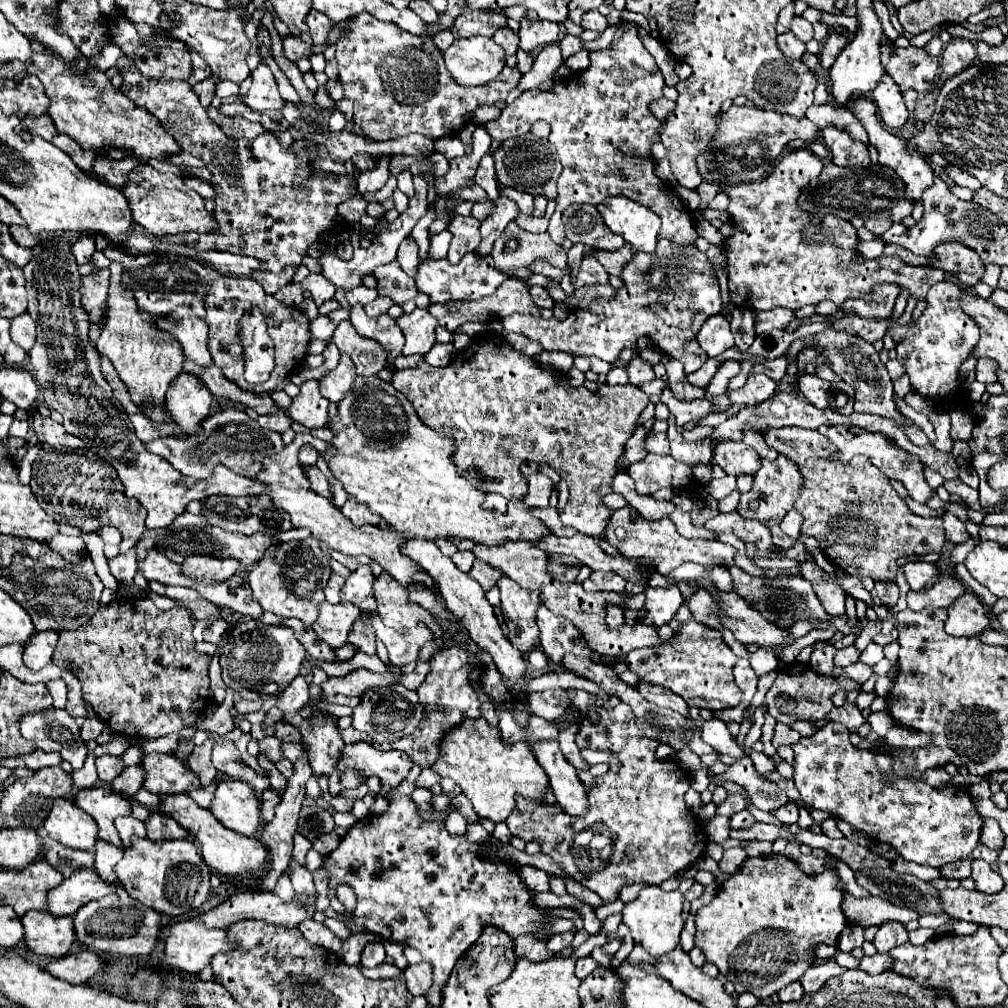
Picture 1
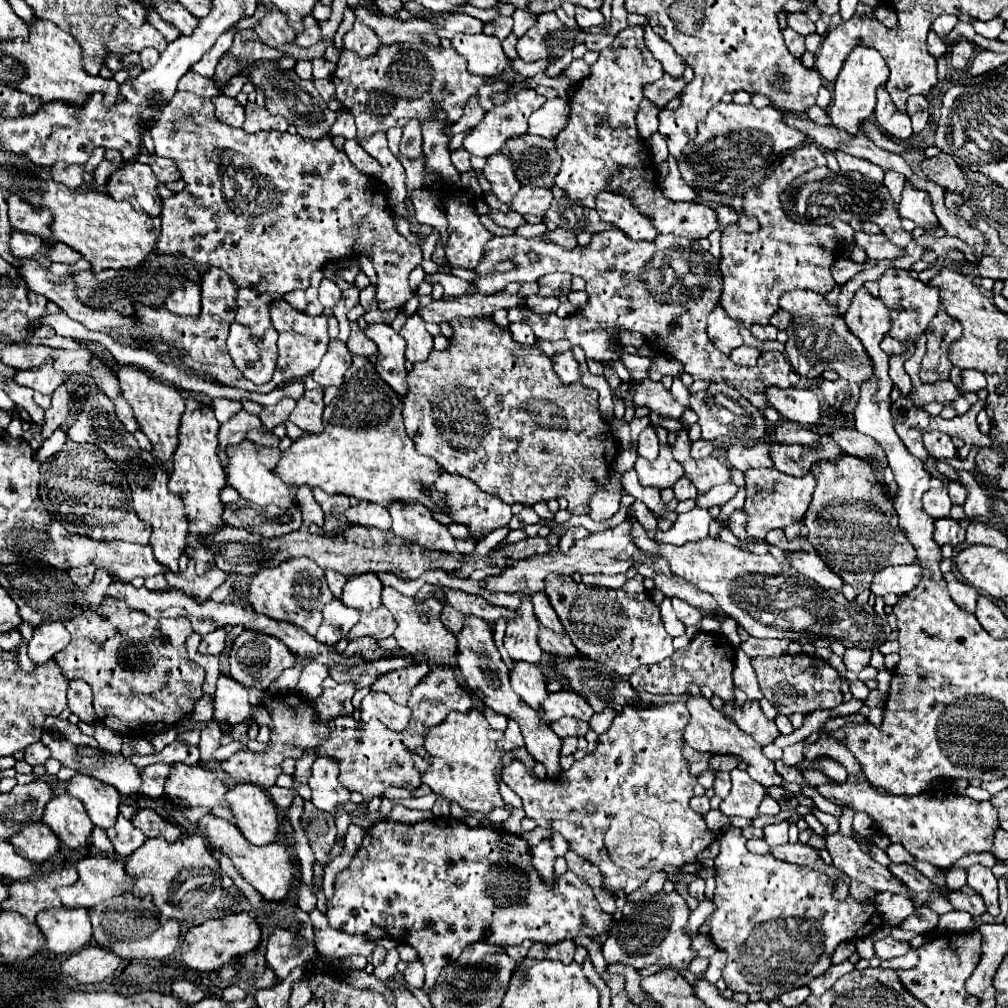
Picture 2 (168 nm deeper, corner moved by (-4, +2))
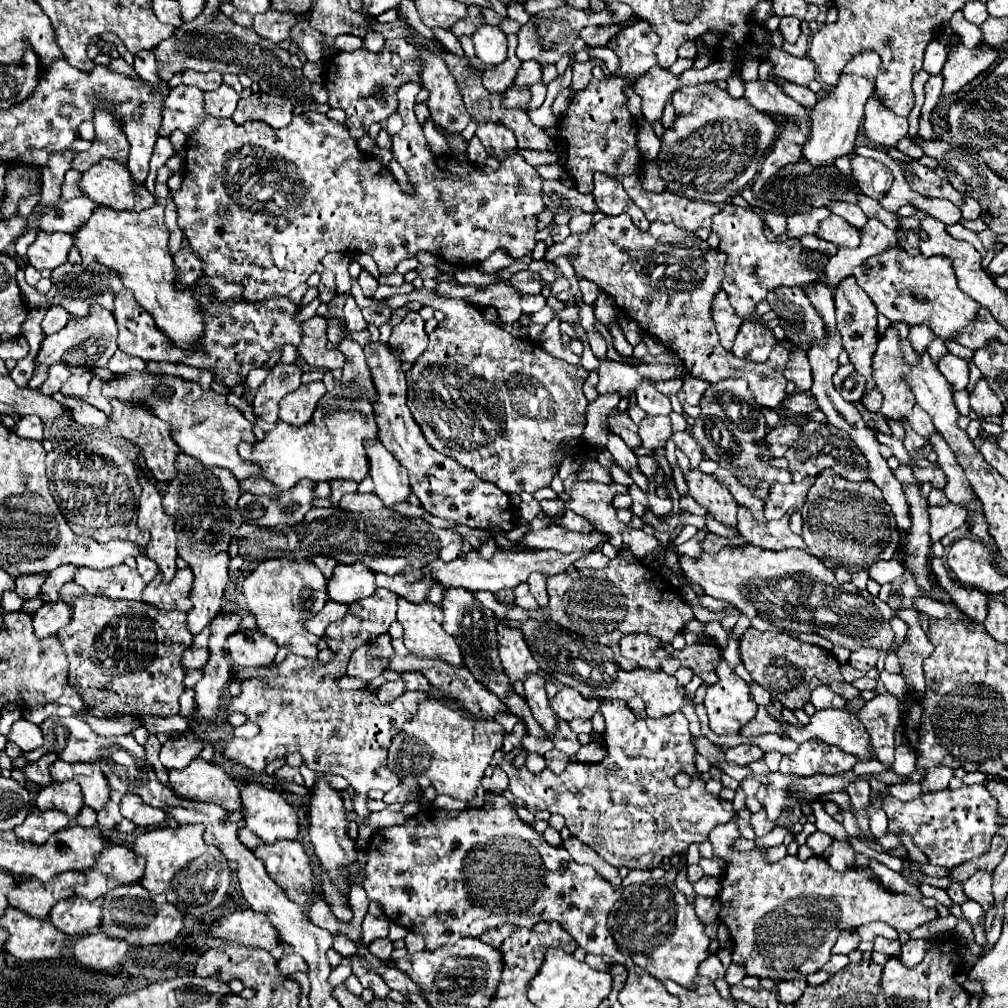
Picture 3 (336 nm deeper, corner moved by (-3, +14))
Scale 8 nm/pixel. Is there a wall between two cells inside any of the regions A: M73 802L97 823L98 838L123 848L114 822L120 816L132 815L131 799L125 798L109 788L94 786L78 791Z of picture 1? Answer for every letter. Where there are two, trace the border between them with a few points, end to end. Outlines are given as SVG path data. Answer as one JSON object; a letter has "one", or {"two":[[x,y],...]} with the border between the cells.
{"A":"one"}

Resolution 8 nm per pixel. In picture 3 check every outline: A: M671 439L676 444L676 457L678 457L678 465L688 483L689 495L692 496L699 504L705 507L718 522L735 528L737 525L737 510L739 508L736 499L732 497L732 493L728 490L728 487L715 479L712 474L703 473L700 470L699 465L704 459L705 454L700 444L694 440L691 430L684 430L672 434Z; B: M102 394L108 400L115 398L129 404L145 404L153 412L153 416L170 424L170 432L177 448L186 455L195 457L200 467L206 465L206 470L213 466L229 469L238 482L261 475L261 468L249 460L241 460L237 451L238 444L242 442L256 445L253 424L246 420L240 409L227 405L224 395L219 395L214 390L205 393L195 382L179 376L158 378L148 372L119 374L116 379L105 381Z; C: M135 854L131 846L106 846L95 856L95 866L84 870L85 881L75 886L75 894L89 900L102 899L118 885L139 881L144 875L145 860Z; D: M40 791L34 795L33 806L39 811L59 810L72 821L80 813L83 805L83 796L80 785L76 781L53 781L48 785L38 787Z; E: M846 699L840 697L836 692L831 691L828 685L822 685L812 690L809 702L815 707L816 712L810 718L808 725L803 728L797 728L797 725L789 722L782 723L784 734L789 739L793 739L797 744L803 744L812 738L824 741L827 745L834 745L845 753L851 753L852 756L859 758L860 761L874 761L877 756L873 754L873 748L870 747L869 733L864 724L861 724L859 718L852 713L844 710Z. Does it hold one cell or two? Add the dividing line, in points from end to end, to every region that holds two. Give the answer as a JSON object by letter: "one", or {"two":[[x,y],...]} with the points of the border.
{"A":{"two":[[676,448],[679,448],[689,458],[689,464],[692,467],[698,468]]},"B":"one","C":"one","D":"one","E":{"two":[[843,709],[829,707],[816,710]]}}

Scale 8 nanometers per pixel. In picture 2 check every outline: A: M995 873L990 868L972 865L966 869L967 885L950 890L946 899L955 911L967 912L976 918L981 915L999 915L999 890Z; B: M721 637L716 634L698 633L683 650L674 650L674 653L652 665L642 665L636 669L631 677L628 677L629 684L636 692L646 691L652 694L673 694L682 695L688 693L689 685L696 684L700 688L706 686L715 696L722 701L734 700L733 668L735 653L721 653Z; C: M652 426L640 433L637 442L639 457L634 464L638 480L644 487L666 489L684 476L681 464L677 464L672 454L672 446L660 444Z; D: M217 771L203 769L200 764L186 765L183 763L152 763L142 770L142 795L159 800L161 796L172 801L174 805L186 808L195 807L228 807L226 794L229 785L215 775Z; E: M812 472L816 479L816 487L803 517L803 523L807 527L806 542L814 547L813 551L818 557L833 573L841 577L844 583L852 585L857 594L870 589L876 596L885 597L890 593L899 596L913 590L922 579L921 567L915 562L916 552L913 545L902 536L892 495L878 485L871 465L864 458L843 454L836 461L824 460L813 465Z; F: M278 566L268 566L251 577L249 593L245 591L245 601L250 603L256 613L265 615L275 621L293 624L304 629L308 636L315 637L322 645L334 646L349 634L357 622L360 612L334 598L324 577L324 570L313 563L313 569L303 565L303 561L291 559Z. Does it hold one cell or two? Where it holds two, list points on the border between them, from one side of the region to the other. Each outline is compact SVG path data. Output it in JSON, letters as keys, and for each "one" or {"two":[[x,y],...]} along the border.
{"A":{"two":[[966,885],[981,898],[987,914]]},"B":"one","C":{"two":[[660,444],[657,456],[653,459],[639,456]]},"D":{"two":[[172,764],[163,786],[164,795]]},"E":{"two":[[914,562],[885,566],[873,577],[868,586],[870,588]]},"F":{"two":[[334,598],[322,609],[321,620],[314,634],[315,636]]}}

